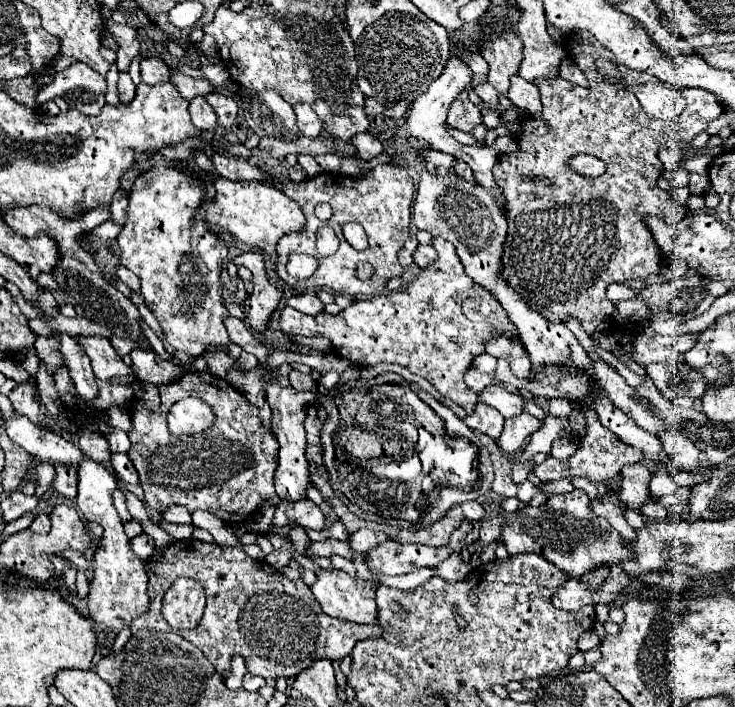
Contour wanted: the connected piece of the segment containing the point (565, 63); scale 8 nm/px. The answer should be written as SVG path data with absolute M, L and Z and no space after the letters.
M564 58L559 68L559 76L571 83L576 83L582 87L588 87L588 81L584 74L570 58Z

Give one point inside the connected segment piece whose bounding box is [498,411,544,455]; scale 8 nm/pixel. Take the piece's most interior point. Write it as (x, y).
(517, 429)

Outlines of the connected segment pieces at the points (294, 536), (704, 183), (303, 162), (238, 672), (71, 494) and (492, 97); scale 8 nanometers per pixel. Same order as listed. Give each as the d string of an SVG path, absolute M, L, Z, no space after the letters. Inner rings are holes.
M294 525L294 529L290 531L290 539L292 539L294 547L296 547L300 553L304 553L304 547L308 545L308 537L306 537L306 533L304 533L300 527Z
M690 173L690 187L692 187L692 193L704 193L708 189L710 181L708 181L708 175L706 173Z
M299 155L298 163L306 171L308 178L315 177L323 172L322 168L311 155Z
M236 657L236 659L232 661L230 677L226 677L224 683L226 683L232 691L238 691L238 689L242 687L242 679L244 679L244 675L246 675L246 665L244 665L244 661L242 661L240 657Z
M54 465L56 467L56 479L54 479L54 489L64 495L66 499L74 499L76 497L76 489L78 489L78 475L76 475L76 467L64 467L64 465Z
M488 83L478 85L474 91L478 93L478 97L480 97L484 103L488 103L488 105L498 105L498 95L494 93L494 89L492 89Z

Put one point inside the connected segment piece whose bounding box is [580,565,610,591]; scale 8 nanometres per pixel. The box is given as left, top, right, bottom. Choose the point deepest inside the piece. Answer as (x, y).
(593, 579)

